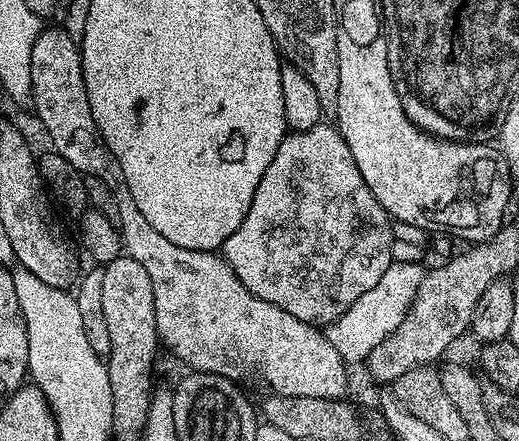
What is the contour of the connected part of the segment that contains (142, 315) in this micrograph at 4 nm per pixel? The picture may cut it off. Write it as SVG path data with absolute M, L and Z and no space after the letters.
M129 255L113 256L104 267L108 270L104 281L103 312L109 333L106 362L110 391L115 397L125 400L140 398L141 401L147 401L154 390L152 366L156 363L156 347L158 351L154 285L150 285L150 276L144 275L146 269Z

